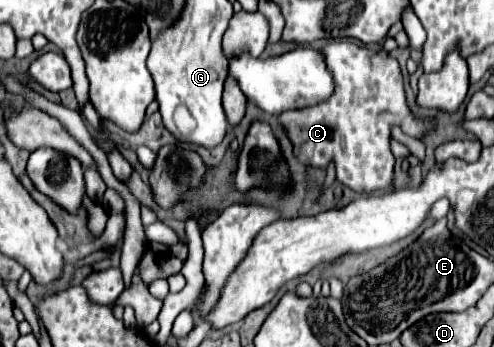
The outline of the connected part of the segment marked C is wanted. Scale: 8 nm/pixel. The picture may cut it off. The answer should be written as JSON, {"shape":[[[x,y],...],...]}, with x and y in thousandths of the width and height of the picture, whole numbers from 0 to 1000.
{"shape":[[[700,107],[666,112],[646,147],[674,216],[674,274],[642,303],[569,326],[561,343],[565,366],[581,378],[605,464],[638,481],[662,481],[674,464],[682,516],[723,556],[779,545],[796,522],[800,476],[800,452],[787,429],[791,360],[812,360],[824,389],[844,401],[856,395],[868,360],[836,343],[820,297],[808,182],[779,147],[759,153],[725,115]]]}

